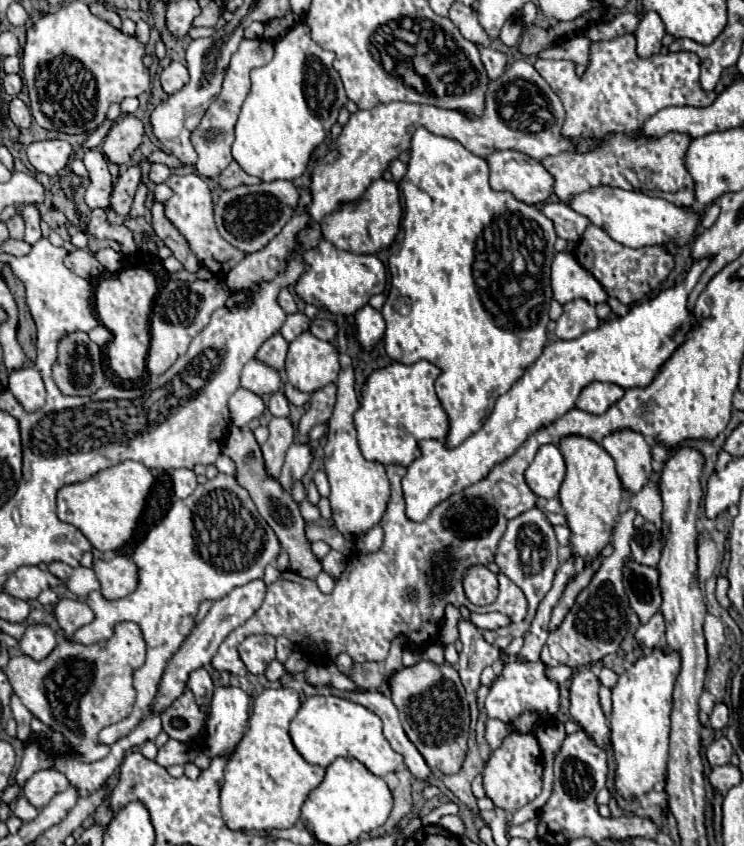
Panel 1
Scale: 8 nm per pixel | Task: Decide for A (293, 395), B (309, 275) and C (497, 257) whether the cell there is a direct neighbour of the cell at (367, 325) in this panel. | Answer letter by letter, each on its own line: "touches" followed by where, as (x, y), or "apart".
A: apart
B: touches (360, 308)
C: touches (385, 325)

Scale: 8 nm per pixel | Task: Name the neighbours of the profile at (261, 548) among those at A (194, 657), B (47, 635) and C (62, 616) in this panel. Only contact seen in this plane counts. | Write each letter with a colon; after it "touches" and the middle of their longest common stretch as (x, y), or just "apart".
A: touches (167, 663)
B: apart
C: touches (90, 622)

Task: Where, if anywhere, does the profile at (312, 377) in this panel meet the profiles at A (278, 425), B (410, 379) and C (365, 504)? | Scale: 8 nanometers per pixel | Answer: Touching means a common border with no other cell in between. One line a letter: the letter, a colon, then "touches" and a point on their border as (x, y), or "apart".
A: apart
B: apart
C: touches (339, 367)

